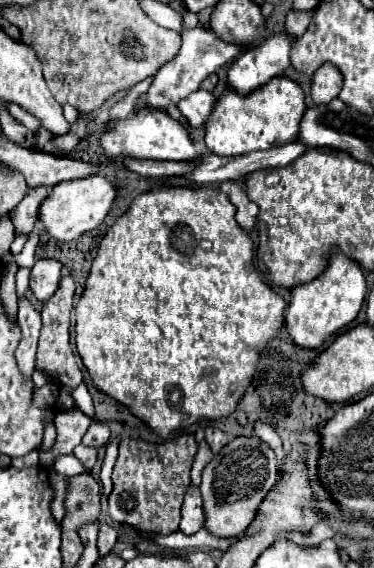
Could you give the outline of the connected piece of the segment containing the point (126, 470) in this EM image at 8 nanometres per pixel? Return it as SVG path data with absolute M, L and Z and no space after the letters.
M184 434L184 436L174 436L164 442L144 442L144 440L122 440L118 446L118 460L114 464L112 480L114 480L114 490L108 498L108 508L110 508L110 518L118 524L128 524L132 526L142 540L152 542L154 536L166 536L172 532L178 532L180 524L180 506L186 494L186 488L190 486L190 468L196 456L198 444L194 436Z

